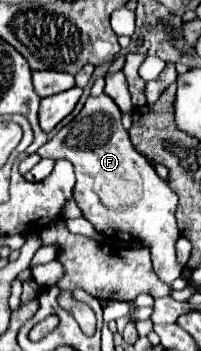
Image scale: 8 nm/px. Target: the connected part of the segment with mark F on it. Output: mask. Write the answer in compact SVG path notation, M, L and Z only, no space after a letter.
M99 95L89 97L79 111L79 115L65 125L51 141L47 141L39 151L39 155L45 155L49 159L67 159L75 165L77 185L75 185L75 201L85 213L85 219L93 223L93 227L107 239L115 241L141 241L147 243L153 255L153 270L163 283L171 285L183 271L183 265L175 257L175 241L179 239L179 227L175 221L175 209L177 209L177 195L167 187L167 183L155 173L153 165L147 163L145 157L141 157L127 131L121 125L121 111L113 103L111 97Z

